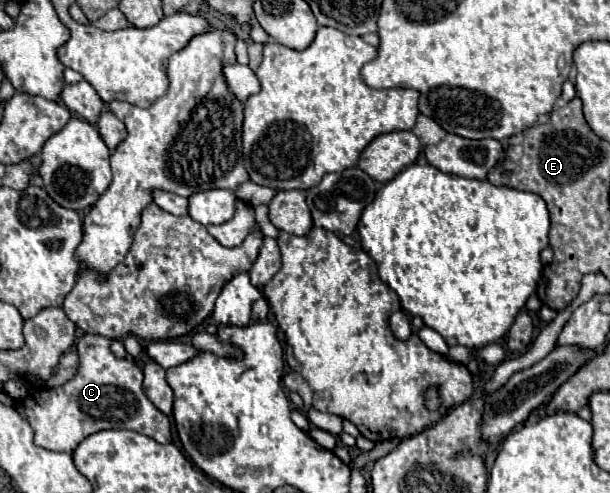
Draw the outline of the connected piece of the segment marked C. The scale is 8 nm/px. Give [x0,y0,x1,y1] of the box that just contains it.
[16,334,172,454]

